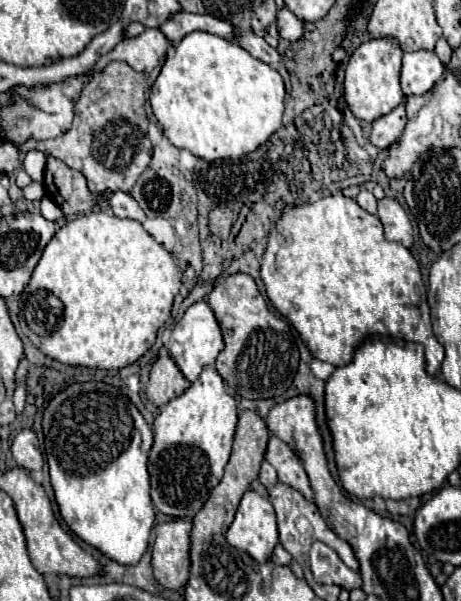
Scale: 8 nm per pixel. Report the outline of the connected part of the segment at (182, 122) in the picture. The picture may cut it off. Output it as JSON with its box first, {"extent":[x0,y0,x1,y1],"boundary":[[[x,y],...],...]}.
{"extent":[149,33,285,161],"boundary":[[[189,33],[175,47],[173,57],[171,53],[167,55],[163,69],[151,87],[149,101],[163,133],[175,147],[187,149],[205,161],[241,159],[243,155],[253,153],[281,127],[285,85],[275,69],[251,57],[251,53],[235,41],[211,33]]]}

